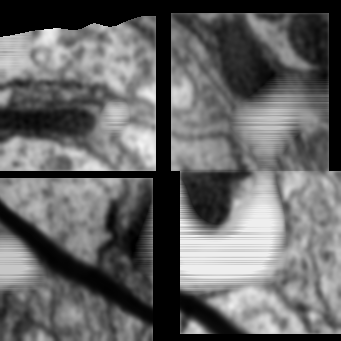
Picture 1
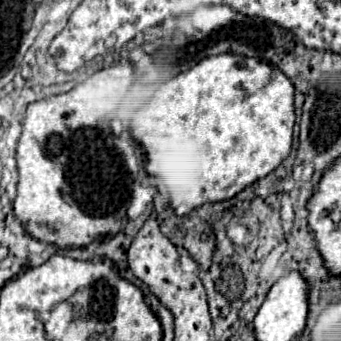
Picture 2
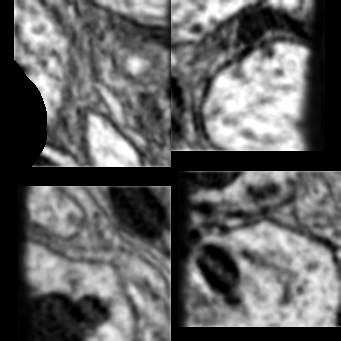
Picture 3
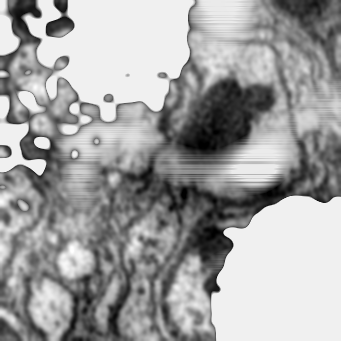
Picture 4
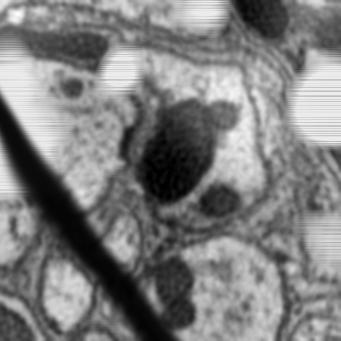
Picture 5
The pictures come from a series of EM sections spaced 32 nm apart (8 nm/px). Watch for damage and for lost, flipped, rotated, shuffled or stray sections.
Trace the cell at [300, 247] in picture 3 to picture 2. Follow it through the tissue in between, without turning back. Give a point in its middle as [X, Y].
[44, 334]

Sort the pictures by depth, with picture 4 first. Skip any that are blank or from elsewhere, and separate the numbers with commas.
4, 1, 5, 3, 2

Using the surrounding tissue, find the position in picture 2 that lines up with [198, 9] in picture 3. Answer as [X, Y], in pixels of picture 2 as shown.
[307, 13]

